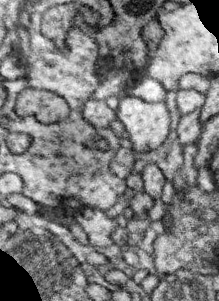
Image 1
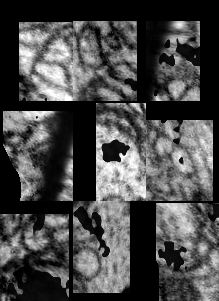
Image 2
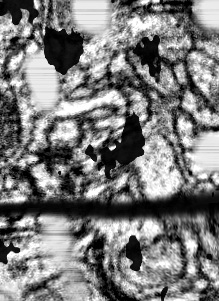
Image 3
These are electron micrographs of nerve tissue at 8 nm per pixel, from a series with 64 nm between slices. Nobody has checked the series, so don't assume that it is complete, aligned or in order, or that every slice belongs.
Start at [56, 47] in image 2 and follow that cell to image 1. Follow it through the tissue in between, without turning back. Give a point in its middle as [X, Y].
[189, 127]

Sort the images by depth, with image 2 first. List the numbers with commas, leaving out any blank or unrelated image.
2, 1, 3

